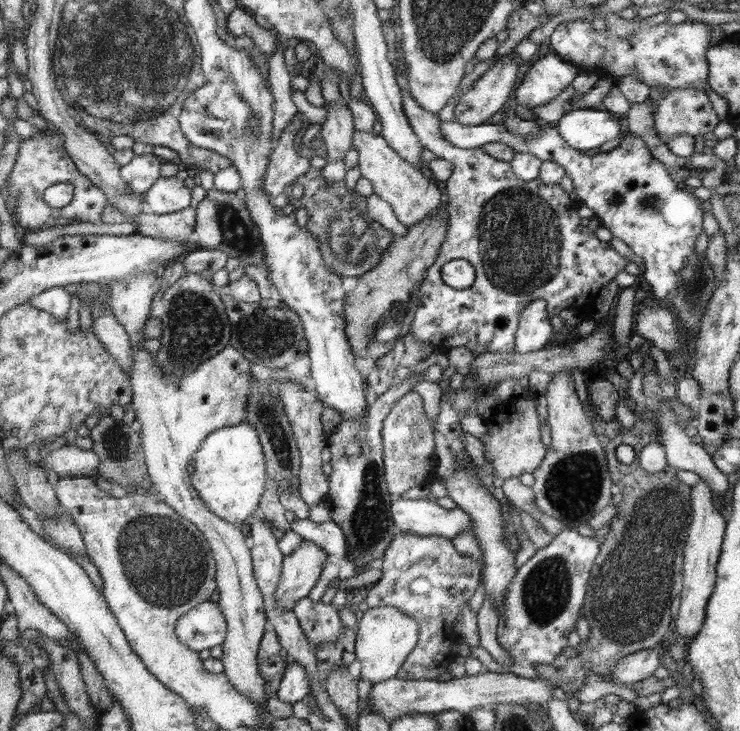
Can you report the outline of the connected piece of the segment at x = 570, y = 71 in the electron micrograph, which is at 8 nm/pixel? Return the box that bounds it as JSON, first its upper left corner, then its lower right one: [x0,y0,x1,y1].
[516,52,579,108]

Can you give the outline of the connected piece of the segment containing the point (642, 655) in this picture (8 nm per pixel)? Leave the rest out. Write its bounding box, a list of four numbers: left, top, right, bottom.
[610,648,660,686]

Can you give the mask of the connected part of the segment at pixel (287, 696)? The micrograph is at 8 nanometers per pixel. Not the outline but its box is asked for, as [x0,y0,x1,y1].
[277,661,311,702]

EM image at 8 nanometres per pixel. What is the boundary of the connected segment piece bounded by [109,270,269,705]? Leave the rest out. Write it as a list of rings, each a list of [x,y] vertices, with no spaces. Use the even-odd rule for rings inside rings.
[[[154,270],[147,272],[147,274],[142,274],[138,276],[131,276],[126,280],[121,280],[119,283],[114,283],[111,286],[111,297],[109,300],[109,306],[113,310],[114,316],[125,326],[125,329],[128,331],[128,336],[130,336],[130,346],[132,346],[133,350],[133,366],[131,366],[131,370],[128,372],[128,376],[130,376],[131,388],[134,393],[134,398],[131,400],[132,406],[135,412],[135,420],[138,420],[140,424],[142,424],[141,431],[139,435],[141,436],[141,447],[143,448],[143,454],[145,457],[145,463],[147,464],[147,471],[149,474],[149,484],[153,485],[153,487],[159,492],[158,495],[162,500],[166,501],[180,516],[184,517],[186,520],[191,522],[200,532],[202,532],[202,537],[208,542],[209,548],[212,548],[212,553],[215,554],[216,565],[219,568],[219,574],[216,576],[216,580],[219,582],[218,594],[220,594],[220,600],[217,602],[219,608],[223,612],[223,616],[226,618],[227,622],[227,636],[226,642],[222,643],[223,655],[219,658],[224,665],[224,675],[228,678],[228,681],[231,682],[232,685],[235,686],[236,690],[239,690],[240,693],[251,697],[254,701],[259,701],[260,704],[266,704],[267,697],[266,692],[264,692],[264,683],[266,678],[262,676],[259,670],[259,648],[261,646],[263,636],[268,629],[268,621],[267,621],[267,612],[266,606],[264,605],[264,596],[262,590],[259,588],[258,578],[255,577],[254,572],[254,560],[251,557],[251,548],[249,545],[249,539],[242,534],[240,527],[238,524],[229,523],[227,520],[224,520],[223,517],[219,517],[215,512],[212,512],[211,509],[208,508],[206,501],[199,495],[198,490],[192,484],[191,474],[188,473],[186,466],[190,464],[190,460],[193,460],[196,452],[200,450],[204,439],[207,438],[211,432],[219,431],[224,427],[231,427],[240,424],[245,419],[247,415],[247,398],[252,392],[251,389],[251,381],[253,380],[253,376],[251,375],[251,361],[249,361],[246,355],[243,352],[240,352],[236,348],[232,348],[232,346],[228,345],[227,348],[224,348],[224,351],[220,351],[218,355],[213,356],[211,359],[204,361],[201,366],[199,366],[196,370],[189,372],[186,376],[182,378],[175,378],[171,380],[171,377],[166,375],[166,372],[163,372],[162,364],[159,364],[158,360],[155,360],[155,355],[151,352],[144,351],[142,349],[141,344],[146,341],[146,338],[142,336],[142,326],[144,326],[144,322],[146,322],[146,318],[148,318],[148,314],[150,314],[150,302],[152,302],[152,298],[154,298],[154,294],[160,290],[160,278],[154,274]]]

